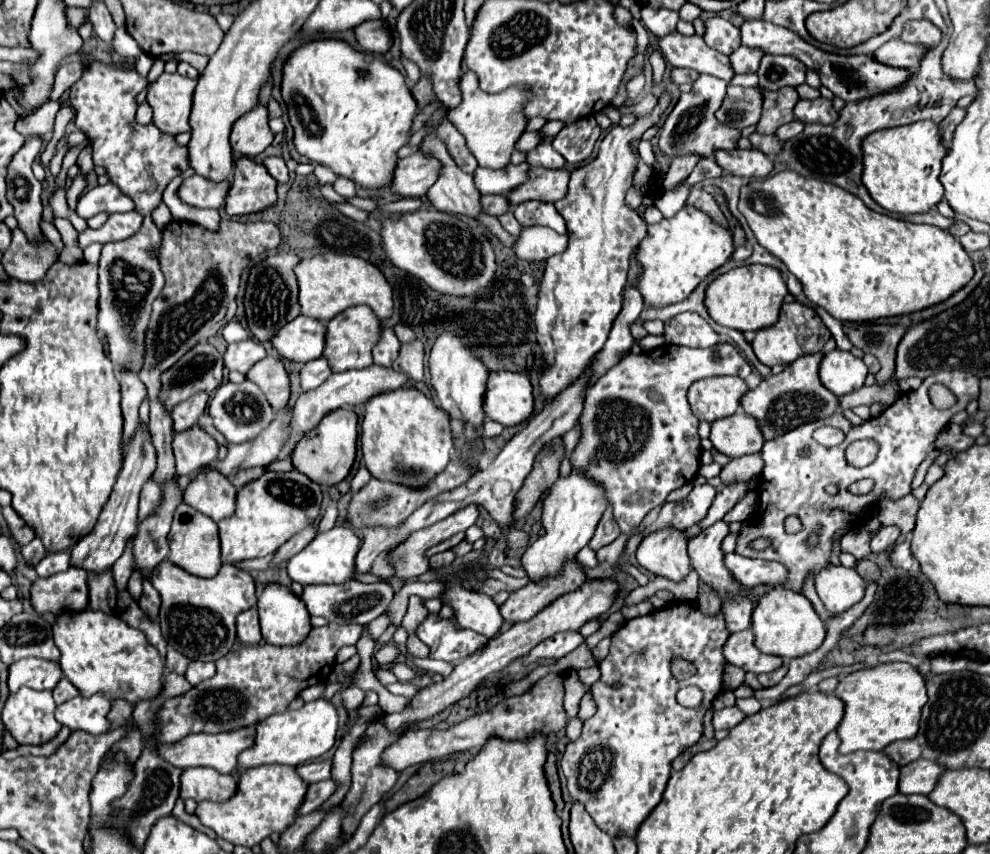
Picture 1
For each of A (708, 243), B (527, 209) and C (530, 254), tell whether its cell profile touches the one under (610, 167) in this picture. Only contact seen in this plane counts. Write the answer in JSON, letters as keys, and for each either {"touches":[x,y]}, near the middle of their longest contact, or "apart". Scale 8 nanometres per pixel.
{"A":{"touches":[640,241]},"B":{"touches":[561,217]},"C":{"touches":[558,253]}}

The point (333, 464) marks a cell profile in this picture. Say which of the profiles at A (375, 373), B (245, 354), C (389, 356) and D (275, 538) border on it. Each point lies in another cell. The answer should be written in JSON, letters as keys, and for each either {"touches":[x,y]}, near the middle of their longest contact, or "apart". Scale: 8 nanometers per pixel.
{"A":{"touches":[317,426]},"B":"apart","C":"apart","D":{"touches":[309,478]}}

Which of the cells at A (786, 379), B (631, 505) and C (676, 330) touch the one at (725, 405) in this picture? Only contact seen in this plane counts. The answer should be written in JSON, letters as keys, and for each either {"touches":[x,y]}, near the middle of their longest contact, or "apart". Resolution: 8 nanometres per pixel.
{"A":{"touches":[742,397]},"B":{"touches":[700,379]},"C":"apart"}

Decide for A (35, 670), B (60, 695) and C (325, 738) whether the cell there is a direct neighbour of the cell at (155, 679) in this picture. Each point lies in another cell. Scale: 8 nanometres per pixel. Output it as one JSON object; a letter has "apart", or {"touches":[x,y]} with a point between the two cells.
{"A":{"touches":[60,668]},"B":{"touches":[73,684]},"C":"apart"}

